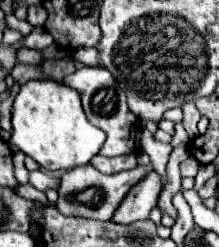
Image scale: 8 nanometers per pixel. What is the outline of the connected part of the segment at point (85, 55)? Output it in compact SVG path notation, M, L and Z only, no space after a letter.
M81 47L75 50L74 57L82 66L97 66L99 65L98 51L96 48Z

